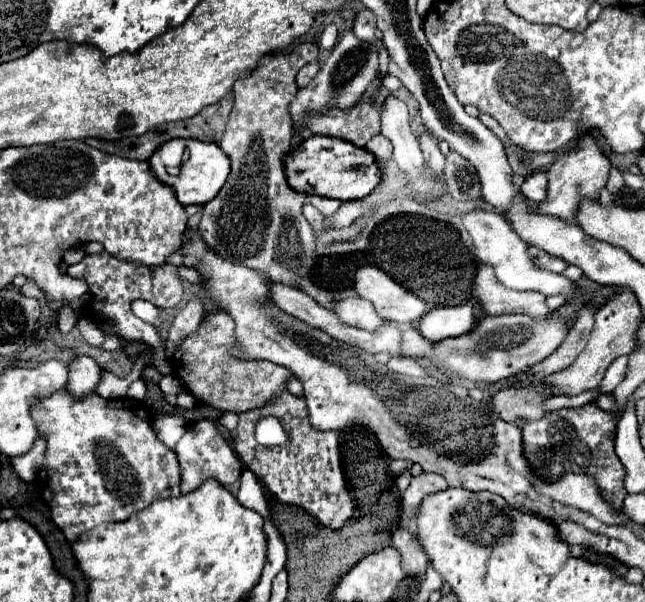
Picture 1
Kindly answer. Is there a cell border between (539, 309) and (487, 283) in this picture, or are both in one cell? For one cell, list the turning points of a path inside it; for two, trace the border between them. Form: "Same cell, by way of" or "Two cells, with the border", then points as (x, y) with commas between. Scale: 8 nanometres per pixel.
Same cell, by way of (513, 298)

